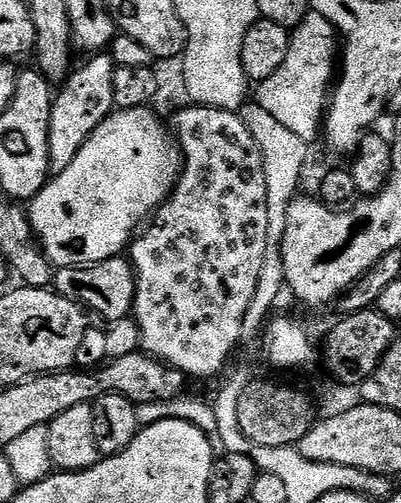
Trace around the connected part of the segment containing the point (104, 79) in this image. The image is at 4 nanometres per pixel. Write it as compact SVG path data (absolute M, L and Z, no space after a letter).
M95 54L84 68L76 67L67 83L54 97L51 106L51 122L49 124L49 162L52 173L64 172L73 158L85 146L85 142L105 122L112 112L116 111L113 98L113 74L116 63L107 54Z

